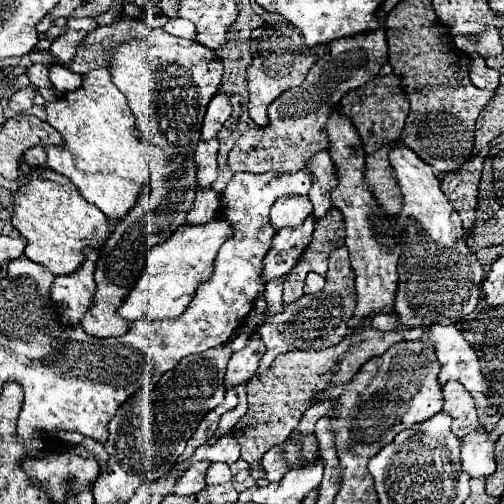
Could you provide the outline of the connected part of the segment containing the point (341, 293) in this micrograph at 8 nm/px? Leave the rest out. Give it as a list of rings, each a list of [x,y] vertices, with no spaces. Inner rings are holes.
[[[345,246],[335,248],[331,252],[329,272],[325,274],[325,280],[327,282],[323,290],[315,294],[305,294],[293,304],[287,304],[281,314],[273,316],[259,328],[259,336],[265,342],[267,352],[255,376],[267,370],[269,364],[279,354],[285,354],[291,350],[323,350],[323,348],[339,344],[347,336],[347,322],[351,320],[353,310],[355,310],[355,272],[349,264],[349,252]]]

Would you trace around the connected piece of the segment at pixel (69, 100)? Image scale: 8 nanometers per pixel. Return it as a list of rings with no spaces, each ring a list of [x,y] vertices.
[[[95,68],[83,76],[83,86],[75,92],[61,94],[57,102],[45,104],[47,122],[63,136],[63,148],[47,148],[47,166],[57,174],[69,178],[79,194],[89,202],[95,204],[103,214],[111,220],[121,220],[133,208],[139,192],[149,182],[149,166],[147,166],[147,148],[139,140],[135,128],[135,116],[127,104],[127,98],[115,88],[111,82],[111,74],[107,68]]]

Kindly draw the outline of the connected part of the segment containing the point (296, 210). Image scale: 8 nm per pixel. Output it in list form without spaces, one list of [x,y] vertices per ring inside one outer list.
[[[299,194],[281,196],[271,208],[271,224],[277,230],[285,226],[299,226],[311,212],[313,204],[309,196],[299,196]]]

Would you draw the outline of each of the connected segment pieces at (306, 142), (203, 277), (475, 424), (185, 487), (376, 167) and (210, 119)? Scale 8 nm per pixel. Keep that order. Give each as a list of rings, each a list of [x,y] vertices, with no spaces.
[[[375,30],[371,34],[363,34],[363,36],[355,36],[355,38],[343,38],[343,40],[335,40],[335,44],[331,46],[323,46],[323,52],[319,54],[317,62],[311,66],[307,78],[287,90],[283,96],[279,96],[271,108],[269,108],[269,126],[267,128],[255,128],[251,132],[245,132],[237,142],[235,148],[229,154],[229,170],[231,172],[295,172],[299,168],[303,168],[307,164],[307,160],[311,156],[315,156],[321,150],[329,150],[329,136],[325,134],[325,124],[329,120],[331,110],[339,104],[339,100],[353,88],[363,86],[367,80],[373,80],[381,66],[387,62],[387,40],[385,40],[385,32]]]
[[[213,218],[205,224],[183,224],[179,226],[165,242],[157,244],[147,252],[147,264],[143,276],[129,292],[127,300],[119,308],[119,316],[127,318],[127,322],[135,322],[139,318],[177,318],[187,310],[193,300],[197,286],[207,282],[213,274],[215,256],[225,240],[233,236],[233,228],[229,220]]]
[[[451,380],[443,386],[445,406],[443,410],[453,418],[453,434],[463,438],[479,430],[479,418],[473,406],[473,396],[463,388],[463,384]]]
[[[209,460],[203,462],[195,462],[187,468],[187,472],[179,478],[179,484],[175,484],[175,494],[179,496],[189,496],[189,494],[197,494],[201,492],[207,484],[205,484],[205,474],[209,468]]]
[[[385,144],[379,152],[367,156],[365,180],[367,184],[371,184],[379,204],[383,204],[383,208],[387,208],[391,216],[397,216],[403,208],[403,198],[401,198],[401,190],[399,190],[395,172],[389,164],[391,148],[393,148],[391,144]]]
[[[217,92],[213,96],[213,100],[209,102],[207,114],[205,114],[205,122],[203,122],[203,132],[201,132],[201,140],[211,140],[211,136],[217,136],[217,132],[221,130],[221,126],[225,124],[225,120],[231,116],[231,100],[229,94],[225,92]]]

